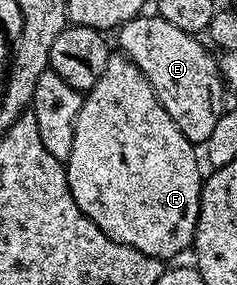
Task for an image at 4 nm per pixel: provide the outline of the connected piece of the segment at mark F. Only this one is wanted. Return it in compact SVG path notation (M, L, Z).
M124 54L110 55L107 70L103 70L99 82L95 82L91 91L84 93L84 98L83 110L79 110L79 118L75 122L75 142L71 146L71 158L65 164L69 189L79 210L83 210L83 214L87 214L87 218L91 218L91 222L95 222L95 226L99 226L99 230L103 230L103 234L107 234L116 244L126 244L151 258L159 258L166 262L172 261L172 256L179 255L184 248L188 249L192 245L193 235L197 233L203 183L203 171L201 172L200 166L197 165L198 149L183 134L183 130L179 130L179 126L175 126L175 122L171 122L171 114L167 114L167 110L163 110L155 90L151 90L149 79L141 73L139 66L131 63L128 56Z

